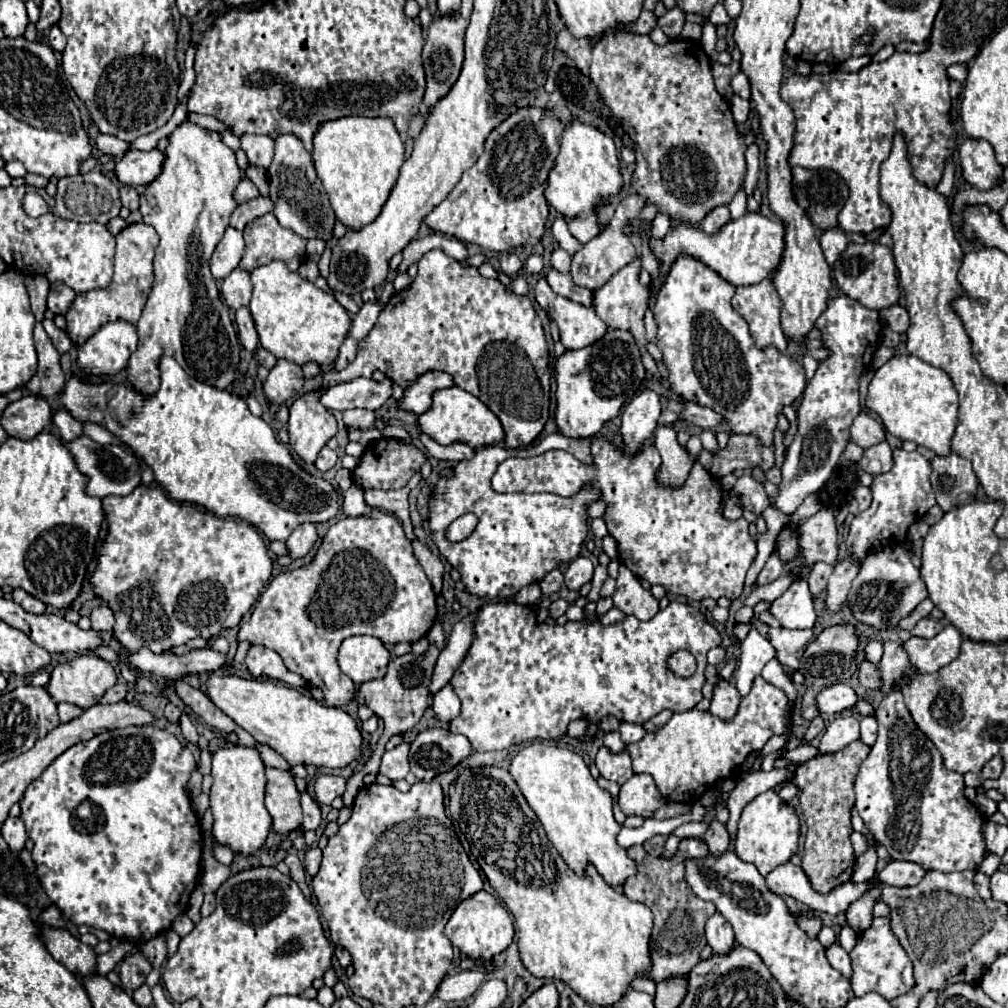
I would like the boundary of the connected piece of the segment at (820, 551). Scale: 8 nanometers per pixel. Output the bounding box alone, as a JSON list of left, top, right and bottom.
[799,509,837,565]

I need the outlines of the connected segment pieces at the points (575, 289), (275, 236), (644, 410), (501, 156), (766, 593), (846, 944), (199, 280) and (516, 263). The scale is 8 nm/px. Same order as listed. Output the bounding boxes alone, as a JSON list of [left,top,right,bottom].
[[543,269,591,307],[239,213,307,271],[621,389,661,451],[425,109,563,251],[743,575,793,607],[839,927,857,951],[129,121,241,393],[503,255,521,275]]

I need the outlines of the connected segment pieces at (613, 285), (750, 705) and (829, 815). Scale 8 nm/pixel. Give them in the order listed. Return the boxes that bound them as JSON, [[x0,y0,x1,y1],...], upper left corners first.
[[593,257,661,380],[627,675,795,803],[773,741,869,893]]

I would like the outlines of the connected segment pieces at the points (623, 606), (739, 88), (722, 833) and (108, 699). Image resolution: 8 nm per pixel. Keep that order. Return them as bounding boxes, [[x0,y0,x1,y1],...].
[[613,563,659,621],[731,73,749,99],[703,819,731,855],[103,681,129,703]]

